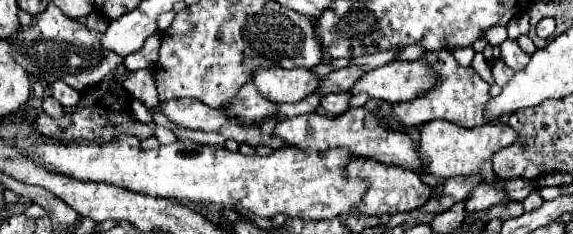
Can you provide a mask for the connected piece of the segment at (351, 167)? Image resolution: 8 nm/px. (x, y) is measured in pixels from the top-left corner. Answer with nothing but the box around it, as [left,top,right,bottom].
[346,158,432,216]

